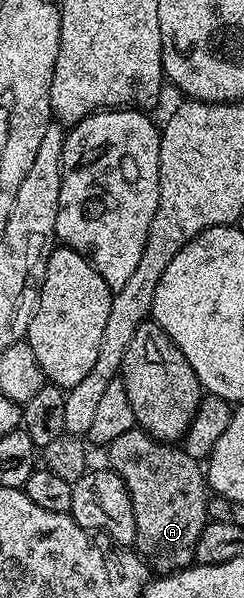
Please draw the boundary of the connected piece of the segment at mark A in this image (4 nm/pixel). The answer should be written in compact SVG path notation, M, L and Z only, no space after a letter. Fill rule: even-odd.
M137 427L124 431L117 439L112 439L108 447L110 453L109 468L114 470L128 487L128 495L132 499L132 515L136 515L136 535L133 548L143 561L152 566L158 575L177 573L179 569L189 569L195 564L194 552L198 536L208 524L206 503L208 500L208 486L203 466L192 455L188 455L185 448L174 443L158 441L150 434Z

